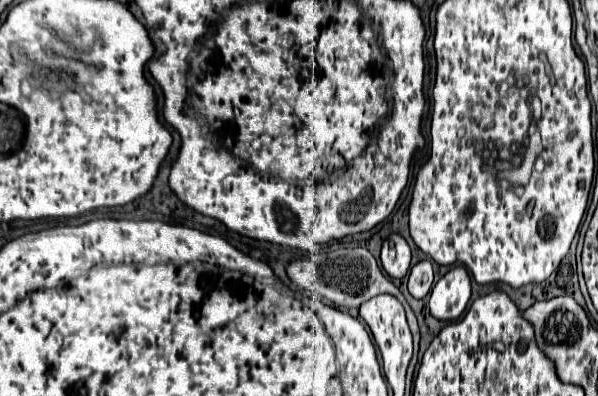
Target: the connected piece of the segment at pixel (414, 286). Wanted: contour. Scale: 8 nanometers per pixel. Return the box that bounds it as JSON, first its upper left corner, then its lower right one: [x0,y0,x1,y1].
[407,260,433,298]

